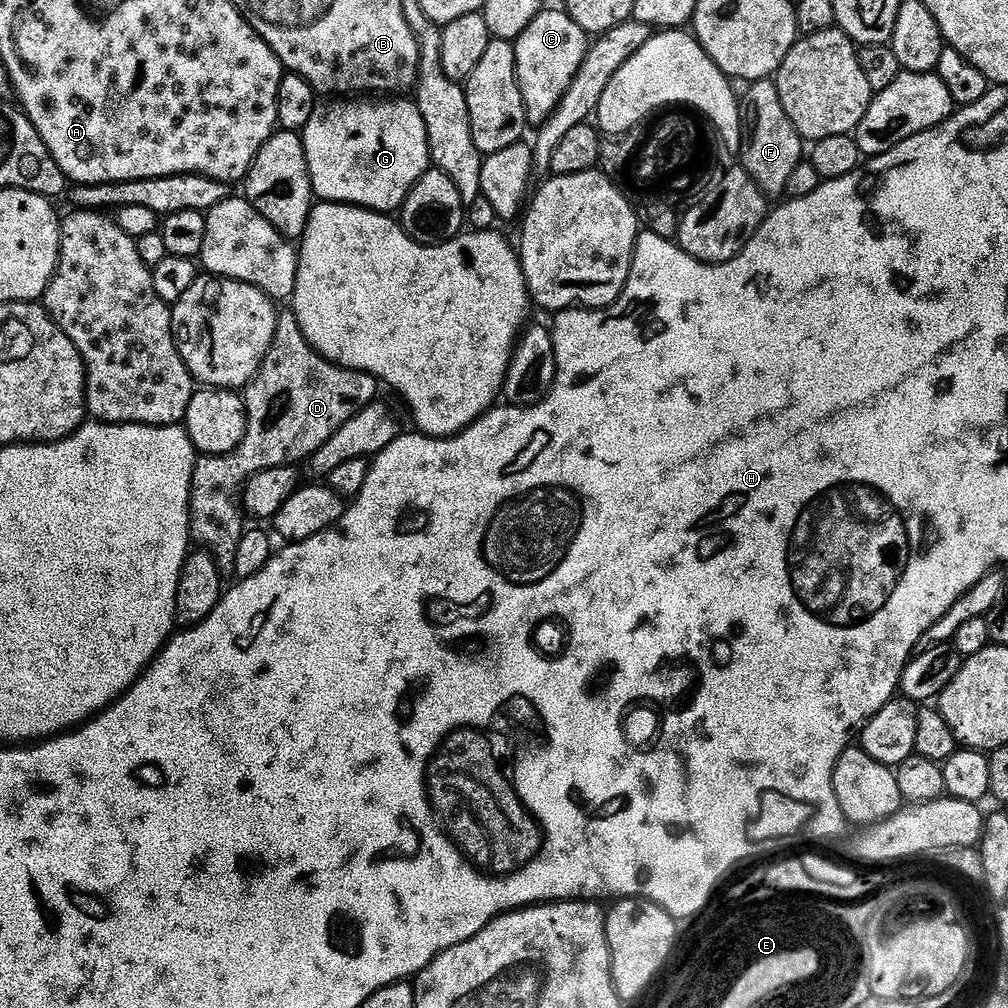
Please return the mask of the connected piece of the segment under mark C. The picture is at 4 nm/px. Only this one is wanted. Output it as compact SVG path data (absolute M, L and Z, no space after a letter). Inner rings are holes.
M542 10L526 26L524 33L514 41L516 73L528 111L529 125L539 126L552 117L552 111L562 102L570 82L584 61L590 47L590 36L574 22L567 11Z

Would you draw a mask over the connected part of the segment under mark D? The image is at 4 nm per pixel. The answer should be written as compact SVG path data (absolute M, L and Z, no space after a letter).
M281 311L276 317L276 329L270 350L265 354L260 370L252 378L243 393L244 410L248 413L248 425L244 440L232 452L221 456L201 455L192 471L192 493L188 503L188 513L192 519L190 536L197 545L212 553L220 566L221 577L236 576L235 556L239 543L246 531L246 513L243 506L244 486L252 476L277 468L283 464L307 461L332 437L354 414L358 414L367 404L377 399L378 381L369 372L355 372L352 368L341 368L320 355L312 343L302 334L302 326L296 313Z

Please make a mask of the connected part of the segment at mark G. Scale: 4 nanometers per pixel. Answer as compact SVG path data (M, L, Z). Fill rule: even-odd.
M336 98L321 103L302 133L308 159L308 173L312 179L313 193L321 201L351 204L373 212L395 213L403 208L410 190L430 167L428 135L418 106L404 98L372 98L359 104L359 99Z

